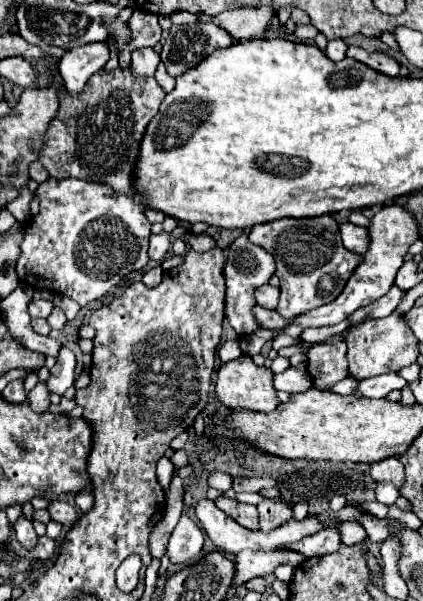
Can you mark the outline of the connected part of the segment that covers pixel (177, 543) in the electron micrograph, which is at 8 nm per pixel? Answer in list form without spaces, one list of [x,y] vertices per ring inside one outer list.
[[[182,516],[180,522],[176,524],[174,532],[170,534],[166,552],[168,552],[172,564],[184,568],[198,560],[198,556],[202,552],[202,544],[204,544],[204,536],[202,536],[202,530],[198,528],[198,524],[192,518]]]

